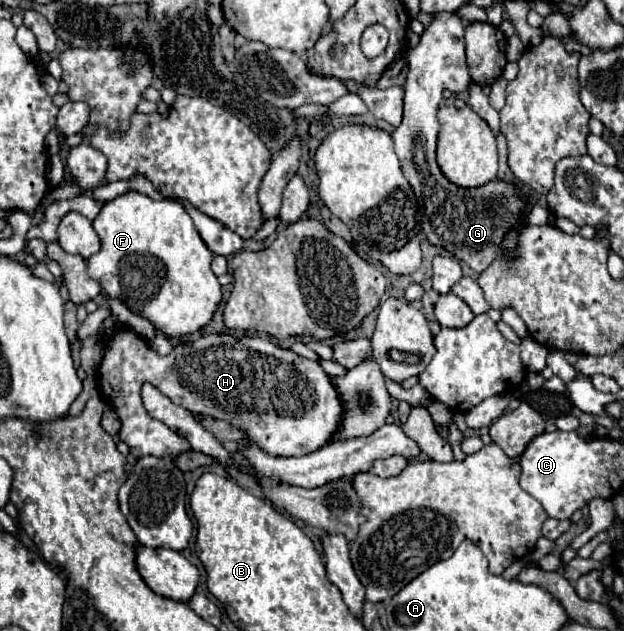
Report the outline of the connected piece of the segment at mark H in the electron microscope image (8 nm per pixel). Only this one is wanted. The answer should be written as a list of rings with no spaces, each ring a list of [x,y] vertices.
[[[122,326],[112,338],[106,340],[106,352],[98,370],[98,380],[104,400],[116,406],[120,414],[122,420],[120,440],[128,444],[130,454],[136,458],[142,456],[174,458],[176,454],[190,450],[186,438],[174,434],[164,422],[158,422],[148,416],[140,398],[140,386],[144,382],[152,382],[174,404],[194,414],[210,414],[214,418],[224,418],[234,426],[246,430],[250,440],[256,442],[270,456],[306,456],[314,450],[320,450],[334,438],[342,422],[342,402],[338,402],[338,390],[334,390],[334,382],[330,384],[330,376],[322,370],[322,366],[262,338],[204,334],[196,342],[174,346],[174,350],[168,356],[158,356],[140,336],[136,336],[130,328]]]

